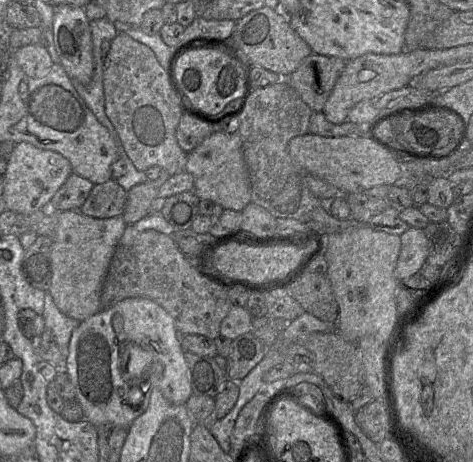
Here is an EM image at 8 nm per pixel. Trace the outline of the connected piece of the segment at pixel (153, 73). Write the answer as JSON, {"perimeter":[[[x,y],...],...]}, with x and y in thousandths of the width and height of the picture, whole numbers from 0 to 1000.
{"perimeter":[[[254,69],[233,93],[218,154],[222,242],[260,314],[262,329],[290,368],[307,372],[321,359],[349,366],[359,379],[391,370],[395,331],[378,316],[372,277],[385,251],[374,214],[364,199],[353,160],[313,100]]]}

